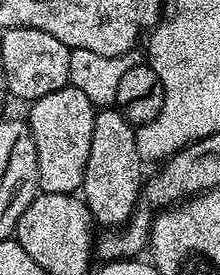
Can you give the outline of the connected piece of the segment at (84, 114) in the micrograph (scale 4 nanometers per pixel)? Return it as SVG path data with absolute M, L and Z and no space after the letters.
M68 86L45 94L30 105L31 113L25 116L31 126L33 142L37 146L37 174L39 175L39 192L53 194L78 193L85 178L85 162L89 162L89 142L93 142L93 118L97 108L81 90Z

